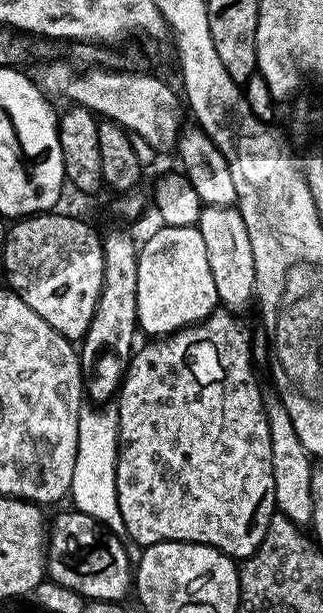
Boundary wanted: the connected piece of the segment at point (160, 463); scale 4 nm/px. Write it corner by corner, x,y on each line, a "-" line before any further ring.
225,308
215,309
204,322
195,326
185,326
182,330
157,339
154,350
146,346
130,359
130,367
122,380
116,396
118,411
118,463
116,464
116,498
120,500
120,516
124,516
124,528
131,543
139,542
145,548
157,542
199,542
201,546
211,546
229,554
235,560
245,560
260,548
264,532
276,512
274,505
274,481
272,480
272,440
270,425
266,419
264,390
258,387
254,359
250,357
251,331

